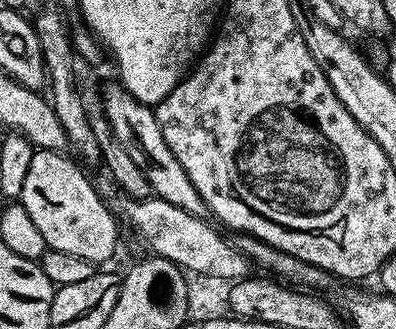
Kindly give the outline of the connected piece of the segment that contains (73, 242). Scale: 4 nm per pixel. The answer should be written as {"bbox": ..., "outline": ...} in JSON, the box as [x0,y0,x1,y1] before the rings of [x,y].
{"bbox":[19,149,117,263],"outline":[[[51,149],[34,152],[19,203],[31,215],[35,227],[39,227],[39,235],[43,235],[48,248],[100,263],[117,249],[117,221],[85,178],[82,166],[72,156],[65,155]]]}

